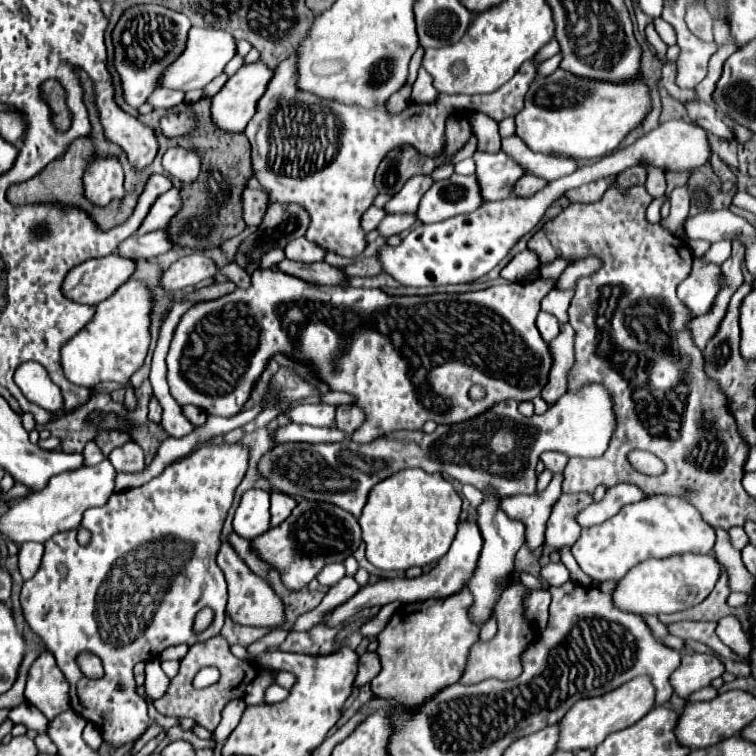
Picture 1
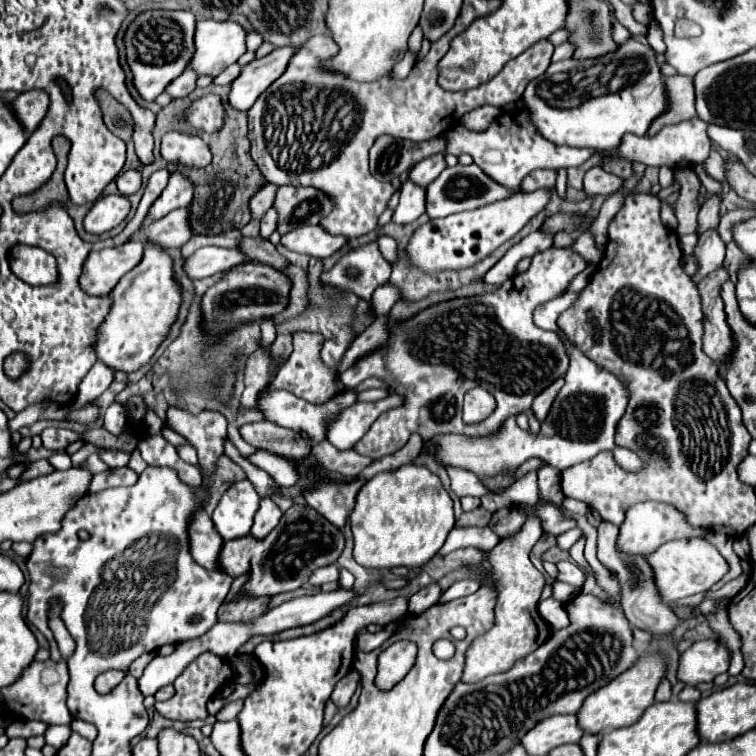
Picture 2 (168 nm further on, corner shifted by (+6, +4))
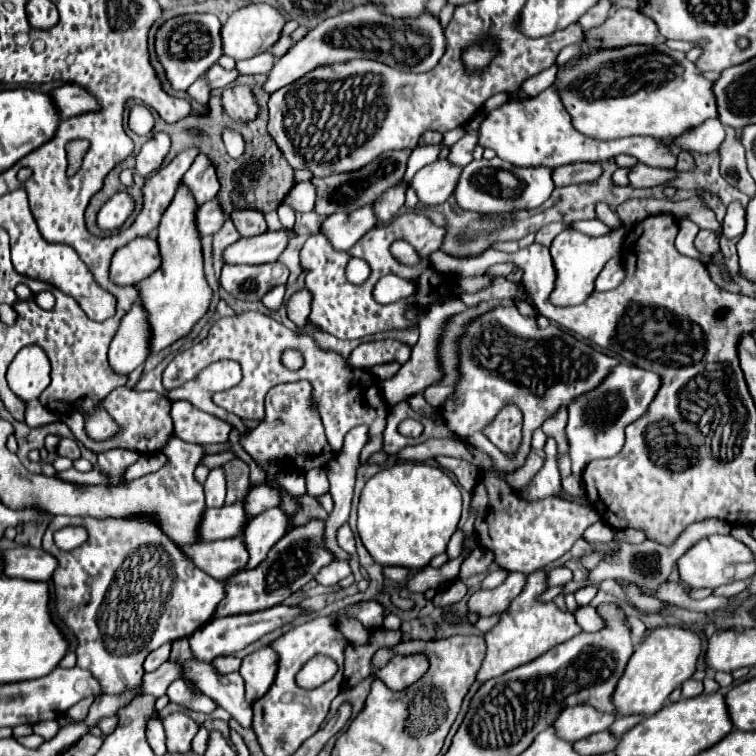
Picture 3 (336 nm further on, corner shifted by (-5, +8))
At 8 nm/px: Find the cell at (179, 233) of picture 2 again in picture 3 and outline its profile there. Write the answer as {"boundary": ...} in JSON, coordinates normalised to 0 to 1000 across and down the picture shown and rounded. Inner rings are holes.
{"boundary":[[[286,262],[278,265],[278,267],[272,267],[272,270],[267,270],[265,278],[262,278],[262,283],[259,283],[262,307],[265,307],[267,312],[272,312],[272,310],[286,310],[286,307],[294,302],[296,294],[299,294],[299,283],[296,283],[296,278],[294,278],[294,272],[288,270]]]}

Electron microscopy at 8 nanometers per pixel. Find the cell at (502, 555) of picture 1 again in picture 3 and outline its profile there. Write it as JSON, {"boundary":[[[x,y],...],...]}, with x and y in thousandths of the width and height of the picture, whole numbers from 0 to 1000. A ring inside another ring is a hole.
{"boundary":[[[656,754],[647,757],[642,766],[638,769],[636,776],[639,779],[651,779],[656,778],[667,770],[672,761],[669,754]]]}

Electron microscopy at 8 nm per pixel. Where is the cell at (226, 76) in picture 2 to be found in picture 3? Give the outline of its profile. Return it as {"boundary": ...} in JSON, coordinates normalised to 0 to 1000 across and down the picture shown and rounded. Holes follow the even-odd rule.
{"boundary":[[[352,66],[349,71],[341,71],[341,74],[333,74],[328,79],[315,79],[312,82],[312,90],[320,95],[320,98],[354,98],[362,87],[365,77],[357,66]]]}

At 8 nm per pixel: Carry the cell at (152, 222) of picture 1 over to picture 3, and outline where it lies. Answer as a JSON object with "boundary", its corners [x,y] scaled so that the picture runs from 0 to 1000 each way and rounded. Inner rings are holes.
{"boundary":[[[262,204],[262,209],[251,220],[249,230],[243,230],[241,243],[246,243],[254,251],[259,267],[265,267],[265,270],[280,265],[291,251],[291,241],[286,235],[286,222],[280,220],[280,214],[275,212],[272,204]]]}

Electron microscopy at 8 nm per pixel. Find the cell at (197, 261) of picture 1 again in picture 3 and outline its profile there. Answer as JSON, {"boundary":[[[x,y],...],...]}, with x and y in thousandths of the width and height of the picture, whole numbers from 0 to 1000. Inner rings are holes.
{"boundary":[[[349,307],[333,315],[317,315],[312,323],[299,328],[296,347],[304,349],[352,349],[365,347],[381,325],[381,307]]]}

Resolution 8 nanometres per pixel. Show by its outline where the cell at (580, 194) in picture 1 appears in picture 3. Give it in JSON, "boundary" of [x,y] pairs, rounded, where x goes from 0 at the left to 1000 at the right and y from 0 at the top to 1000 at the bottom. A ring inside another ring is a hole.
{"boundary":[[[841,217],[833,228],[833,246],[836,249],[865,249],[865,246],[881,246],[897,233],[897,225],[881,225],[881,222],[862,222],[854,217]]]}

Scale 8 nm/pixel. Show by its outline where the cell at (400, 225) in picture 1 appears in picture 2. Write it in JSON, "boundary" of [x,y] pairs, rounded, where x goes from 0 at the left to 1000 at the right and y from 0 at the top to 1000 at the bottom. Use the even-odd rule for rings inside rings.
{"boundary":[[[541,238],[530,249],[528,272],[520,280],[517,294],[522,296],[544,296],[562,280],[562,249],[544,243]]]}

